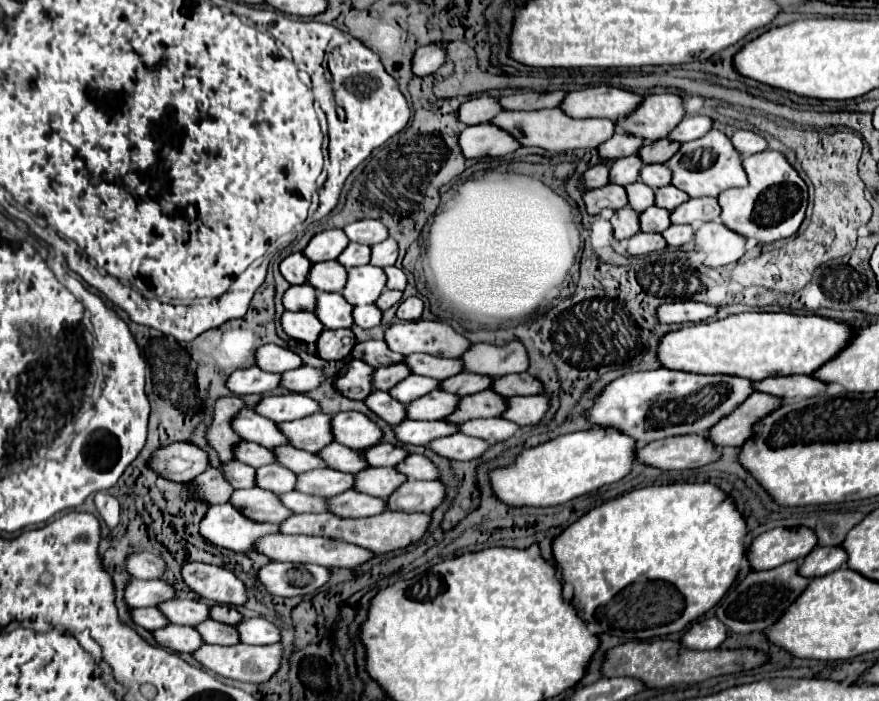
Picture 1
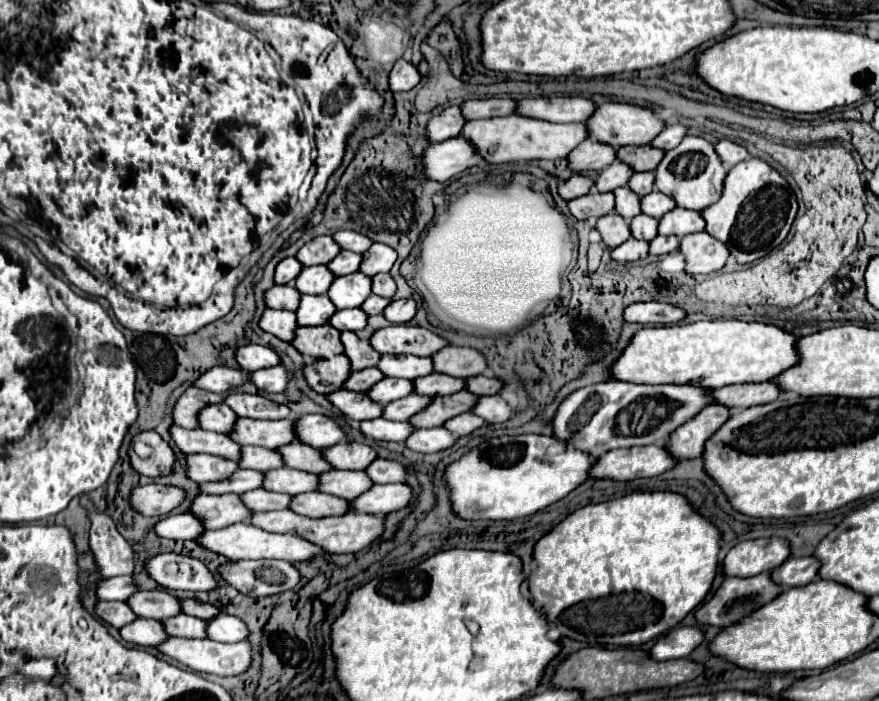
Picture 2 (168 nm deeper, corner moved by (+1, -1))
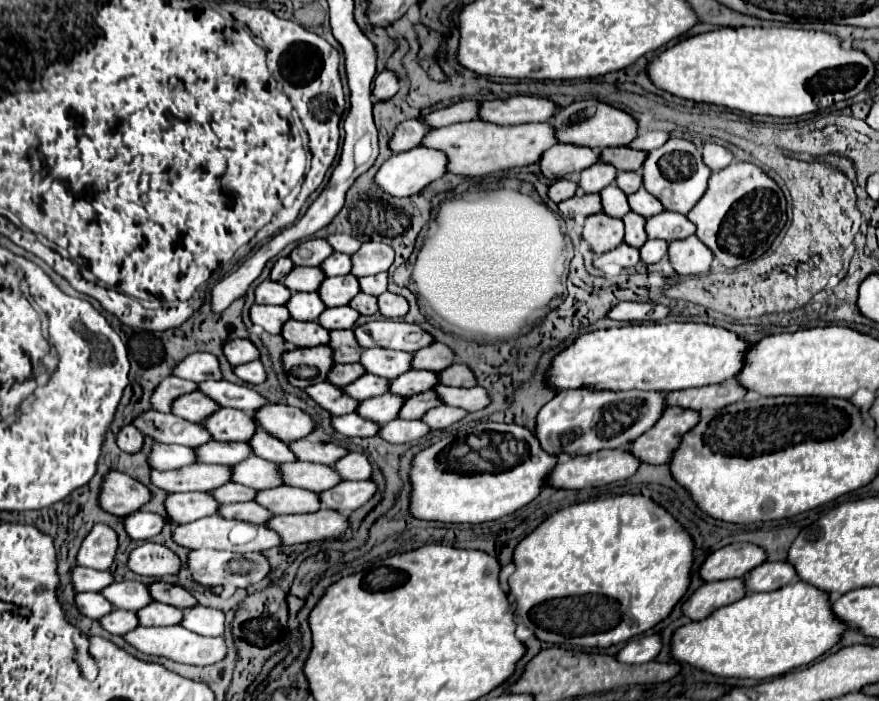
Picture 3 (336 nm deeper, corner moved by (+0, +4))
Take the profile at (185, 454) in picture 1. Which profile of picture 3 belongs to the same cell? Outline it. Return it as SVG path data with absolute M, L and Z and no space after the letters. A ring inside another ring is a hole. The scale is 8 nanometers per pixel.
M123 426L117 434L117 446L127 454L137 454L143 450L143 434L133 426Z

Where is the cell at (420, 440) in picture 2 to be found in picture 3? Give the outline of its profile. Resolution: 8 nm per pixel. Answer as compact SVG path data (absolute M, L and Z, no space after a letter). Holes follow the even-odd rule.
M391 420L387 424L381 426L379 436L391 444L405 444L405 442L413 442L419 440L423 436L429 434L429 426L423 420Z

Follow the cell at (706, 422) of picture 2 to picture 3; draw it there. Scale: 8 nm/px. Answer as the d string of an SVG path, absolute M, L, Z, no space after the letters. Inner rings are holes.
M667 408L655 428L645 432L635 440L631 452L649 464L669 464L675 450L679 448L683 436L695 428L701 414L691 408Z

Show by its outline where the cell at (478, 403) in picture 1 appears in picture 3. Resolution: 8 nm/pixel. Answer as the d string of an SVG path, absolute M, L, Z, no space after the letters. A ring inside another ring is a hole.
M421 392L419 396L409 396L399 412L399 418L403 420L419 420L425 416L425 412L429 412L431 408L441 406L443 400L437 396L437 392Z

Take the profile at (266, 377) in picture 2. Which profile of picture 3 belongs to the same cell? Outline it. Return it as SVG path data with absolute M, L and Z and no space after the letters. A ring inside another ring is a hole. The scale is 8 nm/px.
M259 360L249 362L249 364L235 366L233 370L235 370L235 374L237 374L241 380L245 380L245 382L249 382L249 384L261 384L261 382L267 380L265 366L263 366Z

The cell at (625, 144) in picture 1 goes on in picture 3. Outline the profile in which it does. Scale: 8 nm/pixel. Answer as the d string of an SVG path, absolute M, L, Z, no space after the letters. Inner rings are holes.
M555 144L541 156L541 172L547 178L563 178L599 162L599 152L587 146Z

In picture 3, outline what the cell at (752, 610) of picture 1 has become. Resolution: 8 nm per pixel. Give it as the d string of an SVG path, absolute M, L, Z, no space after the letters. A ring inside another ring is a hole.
M731 578L721 582L707 582L683 604L683 614L691 620L705 620L721 606L733 604L747 594L745 578Z

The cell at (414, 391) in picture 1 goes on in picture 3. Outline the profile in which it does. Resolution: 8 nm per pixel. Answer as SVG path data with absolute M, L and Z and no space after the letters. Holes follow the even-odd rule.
M363 374L359 380L355 380L355 384L347 384L347 388L343 388L347 394L351 394L351 398L357 398L359 402L373 398L373 396L381 396L389 392L391 382L375 376L375 374Z

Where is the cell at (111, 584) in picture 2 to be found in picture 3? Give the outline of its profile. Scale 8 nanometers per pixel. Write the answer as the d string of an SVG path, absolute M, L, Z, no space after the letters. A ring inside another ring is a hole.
M77 566L73 572L73 584L77 592L101 592L113 582L115 578L111 572L101 572L101 570L81 568L81 566Z

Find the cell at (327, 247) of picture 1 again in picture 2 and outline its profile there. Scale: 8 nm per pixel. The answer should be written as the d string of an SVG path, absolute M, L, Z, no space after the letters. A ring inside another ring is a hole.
M316 237L296 253L296 259L304 267L326 265L338 255L338 251L340 251L340 247L332 241L332 237Z

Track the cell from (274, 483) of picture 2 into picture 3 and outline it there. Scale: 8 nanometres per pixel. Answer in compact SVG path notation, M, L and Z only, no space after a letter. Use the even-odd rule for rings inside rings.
M251 456L251 460L243 460L243 464L235 464L231 468L235 472L233 482L255 490L269 490L283 484L283 474L279 468L259 456Z

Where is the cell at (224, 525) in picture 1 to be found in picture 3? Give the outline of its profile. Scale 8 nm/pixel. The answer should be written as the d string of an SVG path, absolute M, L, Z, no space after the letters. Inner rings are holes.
M133 512L129 516L125 516L125 530L133 540L149 540L153 536L157 536L165 524L171 524L169 518L161 518L159 514L151 514L151 512Z

